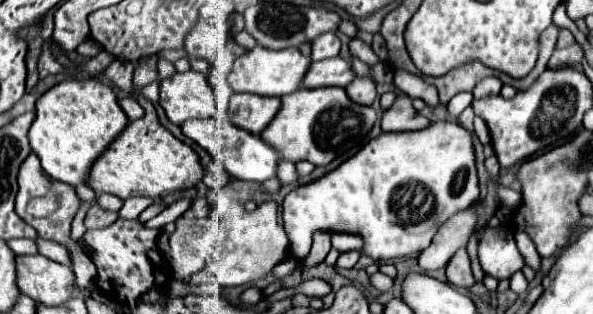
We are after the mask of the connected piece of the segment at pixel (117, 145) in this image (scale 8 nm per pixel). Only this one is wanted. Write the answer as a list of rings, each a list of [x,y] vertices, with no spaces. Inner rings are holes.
[[[141,98],[137,102],[145,108],[145,116],[135,122],[129,122],[117,142],[113,142],[103,152],[99,162],[91,166],[87,184],[97,194],[113,194],[121,200],[127,200],[131,196],[161,198],[199,184],[205,172],[197,152],[157,122],[157,112],[147,98]]]

